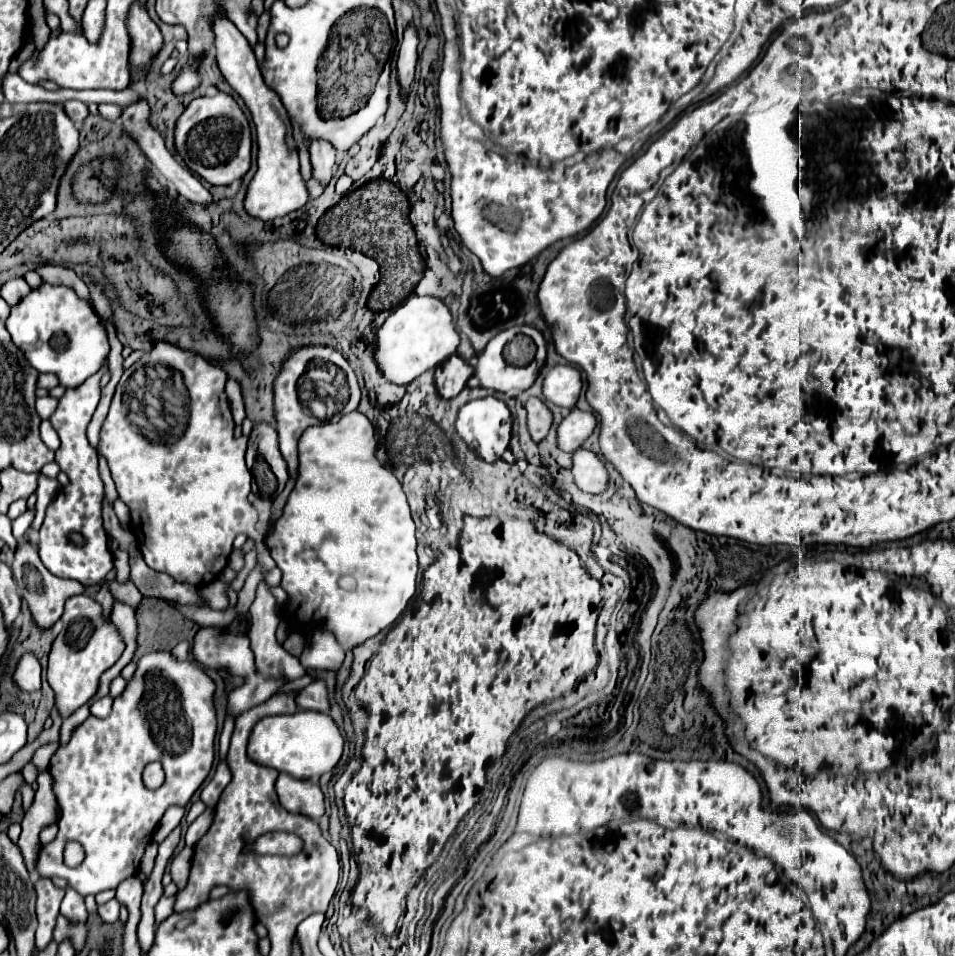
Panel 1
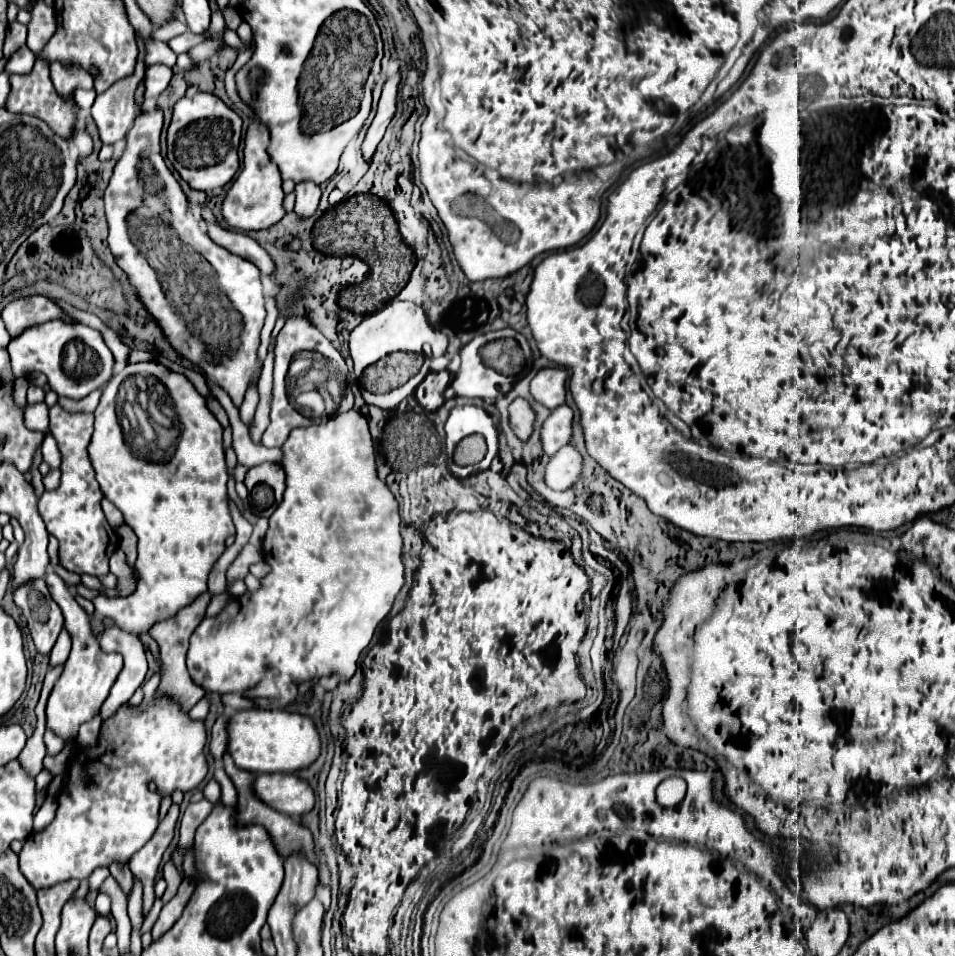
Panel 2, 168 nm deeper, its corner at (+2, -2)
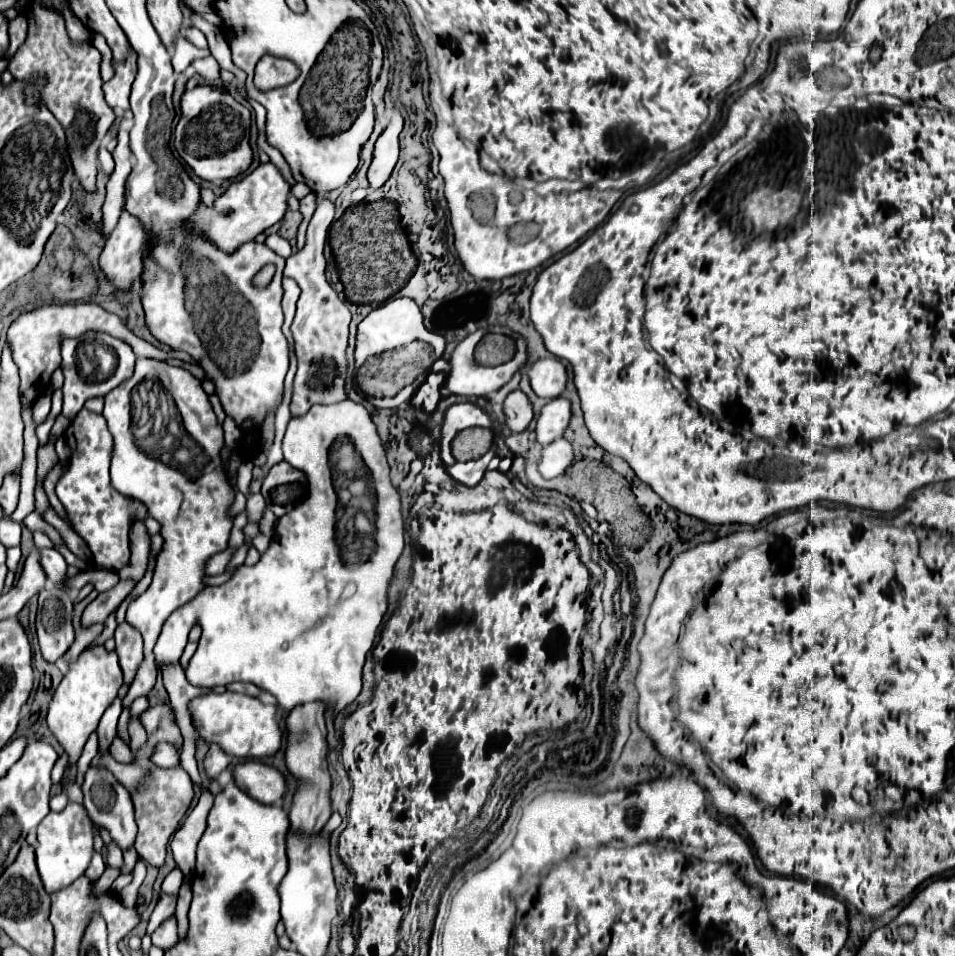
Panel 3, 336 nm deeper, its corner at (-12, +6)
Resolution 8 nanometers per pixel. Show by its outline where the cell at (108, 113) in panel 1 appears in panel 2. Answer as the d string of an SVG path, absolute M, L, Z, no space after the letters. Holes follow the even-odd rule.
M135 33L135 39L137 39L137 47L139 47L135 71L119 81L115 81L113 87L109 87L107 91L97 95L97 99L91 107L91 115L97 123L103 143L111 143L111 145L121 143L125 139L127 131L133 127L133 121L137 117L135 91L145 77L147 49L145 49L145 41L143 41L141 33Z

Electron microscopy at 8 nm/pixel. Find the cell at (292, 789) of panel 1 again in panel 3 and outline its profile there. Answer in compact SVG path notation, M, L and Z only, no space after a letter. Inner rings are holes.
M245 761L233 767L235 785L259 803L281 805L285 795L285 777L275 769L259 761Z

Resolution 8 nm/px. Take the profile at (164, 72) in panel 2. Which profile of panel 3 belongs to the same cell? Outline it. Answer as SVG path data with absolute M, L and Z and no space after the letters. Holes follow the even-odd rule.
M179 35L177 41L175 41L175 51L173 51L173 69L175 69L175 73L183 73L195 59L201 59L205 55L209 55L209 51L193 47L193 43L189 43L185 37Z

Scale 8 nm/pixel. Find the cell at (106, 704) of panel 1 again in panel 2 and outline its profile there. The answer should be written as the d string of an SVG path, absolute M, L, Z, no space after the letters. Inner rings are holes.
M97 713L97 715L95 715L91 721L85 721L85 723L81 725L81 729L79 729L79 735L77 735L77 743L79 743L81 747L95 743L99 725L101 725L101 715Z

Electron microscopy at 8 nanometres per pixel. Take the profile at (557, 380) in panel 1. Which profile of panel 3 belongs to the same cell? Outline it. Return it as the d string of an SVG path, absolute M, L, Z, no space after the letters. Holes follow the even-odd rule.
M537 359L529 369L529 383L537 397L555 399L563 393L567 383L567 371L557 359Z

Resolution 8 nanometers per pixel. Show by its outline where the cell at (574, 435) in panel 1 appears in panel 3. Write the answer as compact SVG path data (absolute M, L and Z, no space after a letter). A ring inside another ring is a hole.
M551 399L539 413L535 433L541 445L559 439L571 419L571 403L567 399Z

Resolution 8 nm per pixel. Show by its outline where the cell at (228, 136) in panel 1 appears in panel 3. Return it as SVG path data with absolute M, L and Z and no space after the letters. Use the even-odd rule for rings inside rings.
M199 85L181 95L181 119L175 127L175 149L203 181L235 179L253 161L249 147L251 111L235 101L223 87Z

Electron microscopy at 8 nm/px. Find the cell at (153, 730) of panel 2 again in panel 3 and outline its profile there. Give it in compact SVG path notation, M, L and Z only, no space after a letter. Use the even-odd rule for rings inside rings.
M69 801L61 813L49 813L37 827L37 867L47 893L55 893L79 879L89 867L93 853L93 821L87 811Z

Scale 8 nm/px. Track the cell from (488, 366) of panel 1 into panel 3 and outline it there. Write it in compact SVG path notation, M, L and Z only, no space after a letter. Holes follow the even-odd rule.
M477 329L453 349L449 357L449 373L443 385L449 389L449 393L461 397L485 397L487 393L503 387L513 377L515 369L509 363L497 367L483 367L475 363L473 349L485 333L485 329Z

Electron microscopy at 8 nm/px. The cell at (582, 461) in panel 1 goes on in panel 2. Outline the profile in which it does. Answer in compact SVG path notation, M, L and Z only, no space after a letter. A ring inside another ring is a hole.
M565 445L557 455L551 457L545 473L545 483L555 491L573 489L583 477L583 457L573 445Z

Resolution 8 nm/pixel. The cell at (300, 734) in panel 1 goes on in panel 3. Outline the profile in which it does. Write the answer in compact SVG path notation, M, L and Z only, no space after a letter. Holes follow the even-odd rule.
M207 693L189 701L193 729L209 745L219 745L227 755L239 759L259 759L273 755L281 747L281 729L276 721L277 701L270 693L253 697L243 693Z

